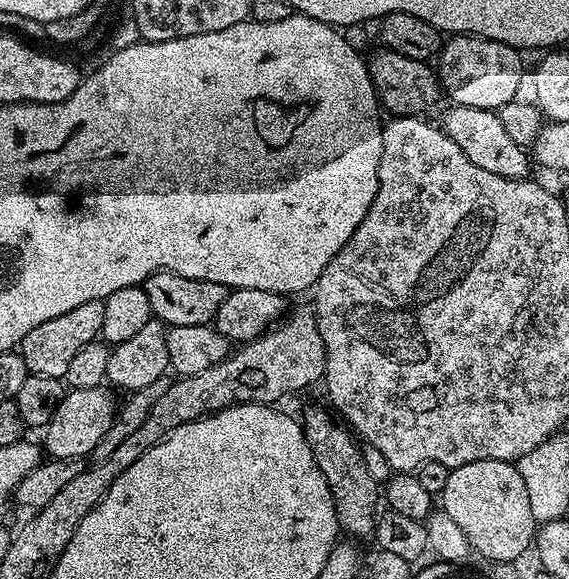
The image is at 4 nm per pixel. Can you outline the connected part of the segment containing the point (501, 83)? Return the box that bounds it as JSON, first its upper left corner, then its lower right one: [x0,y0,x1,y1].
[436,34,523,112]

